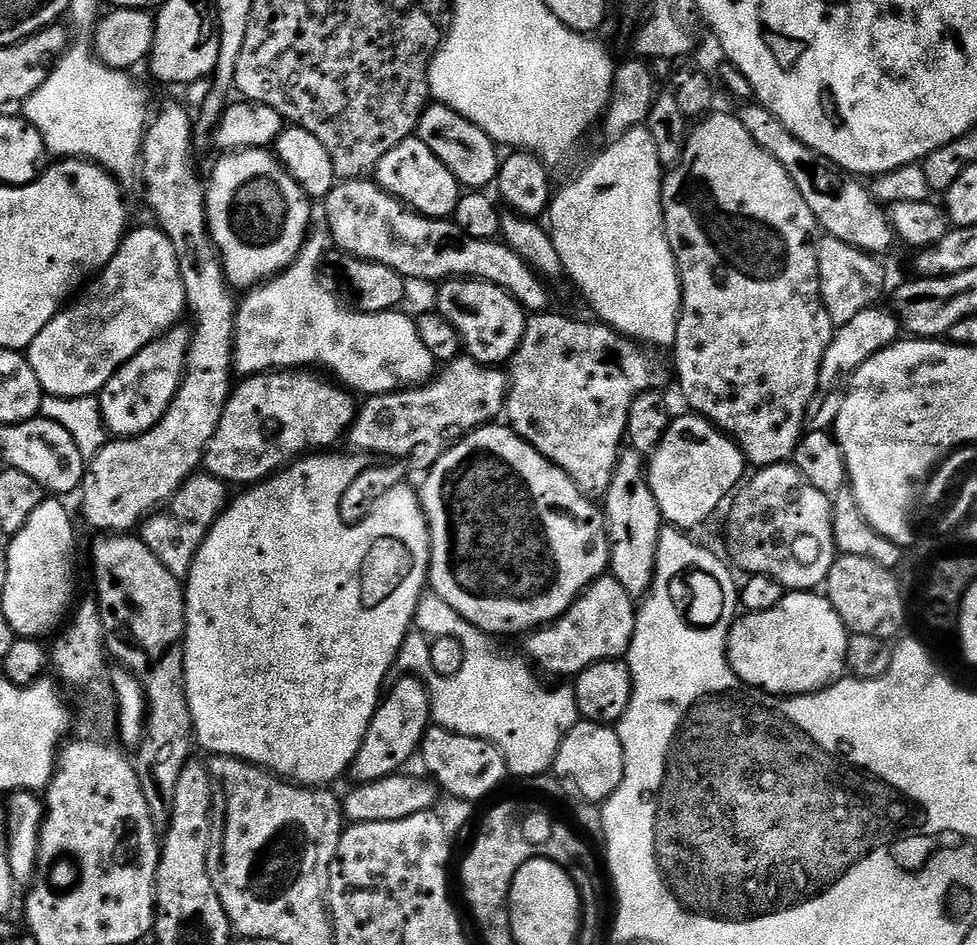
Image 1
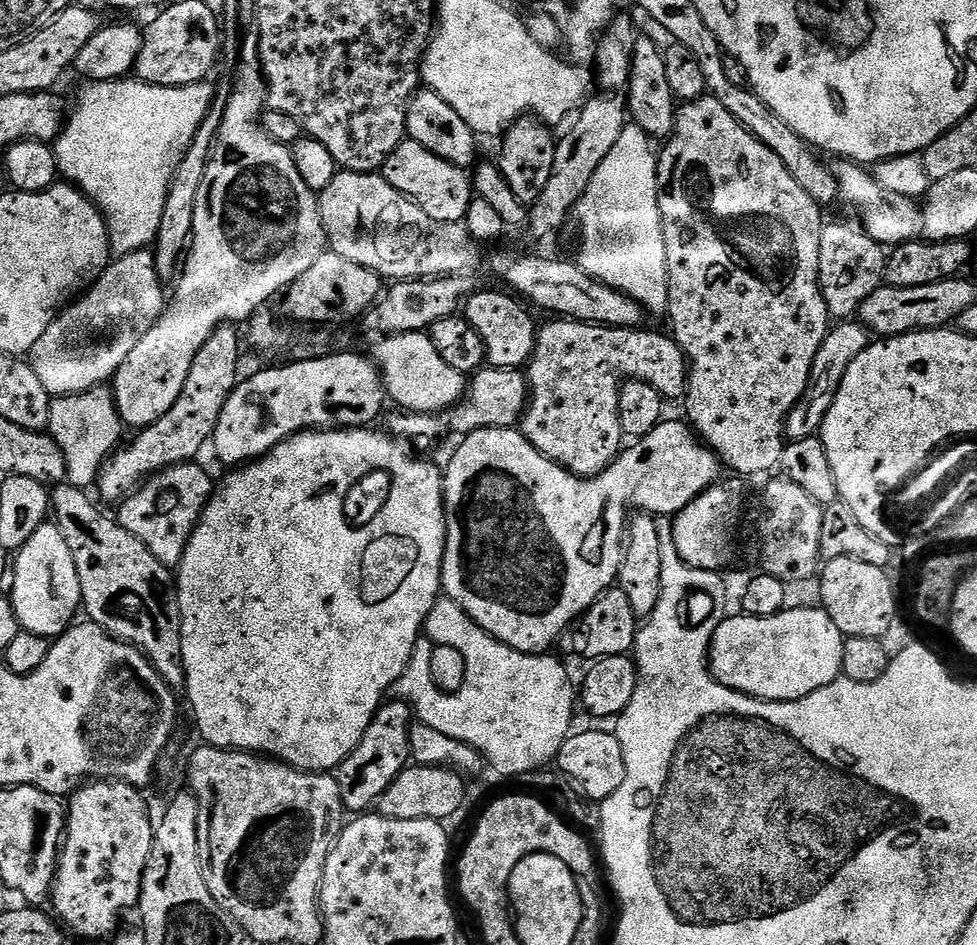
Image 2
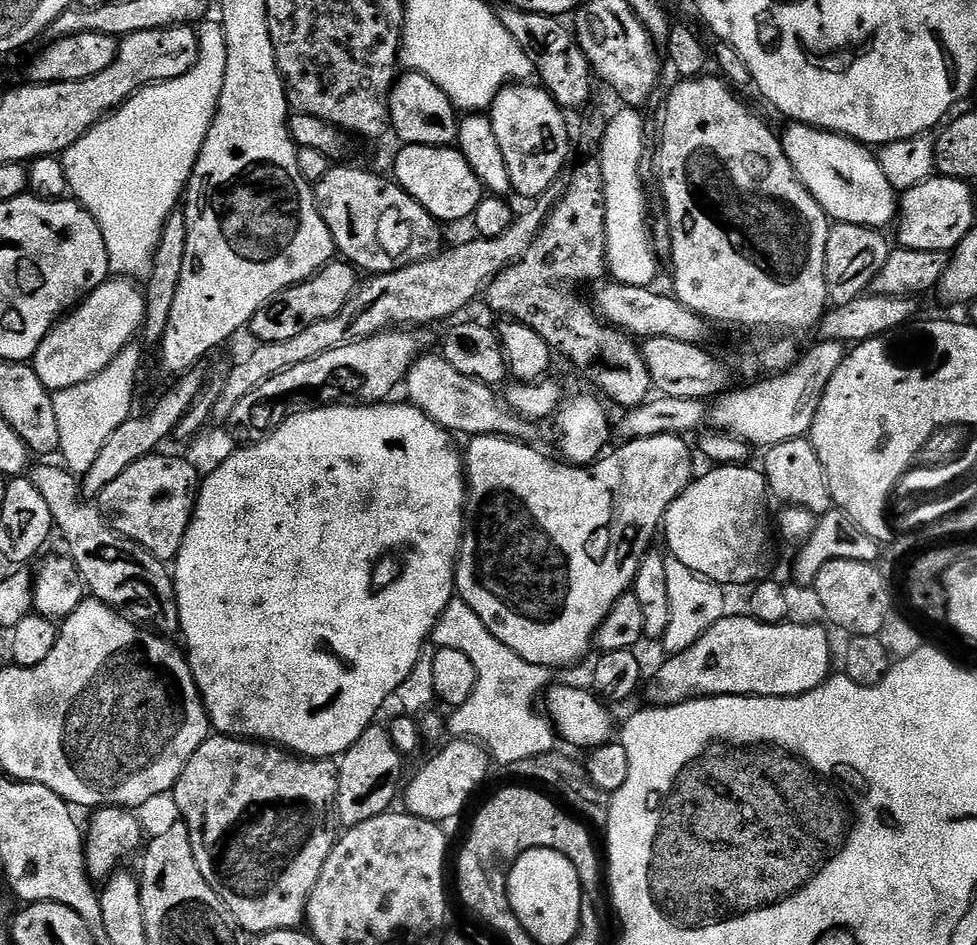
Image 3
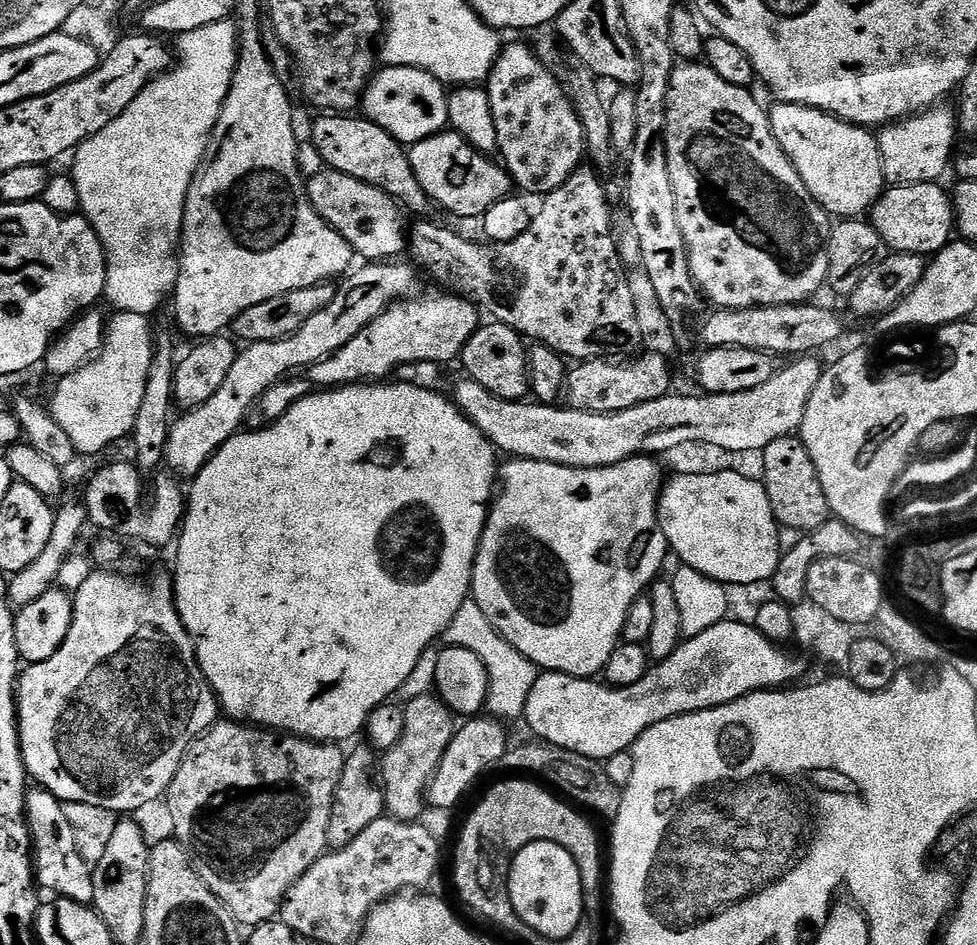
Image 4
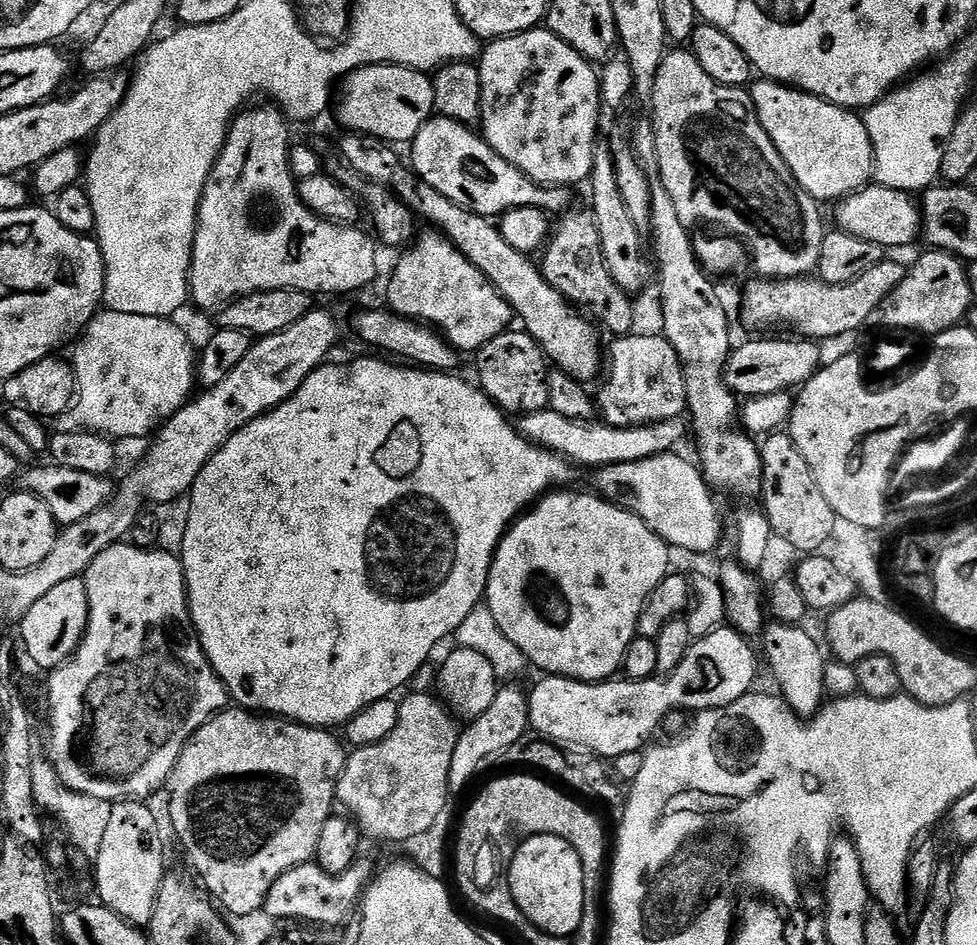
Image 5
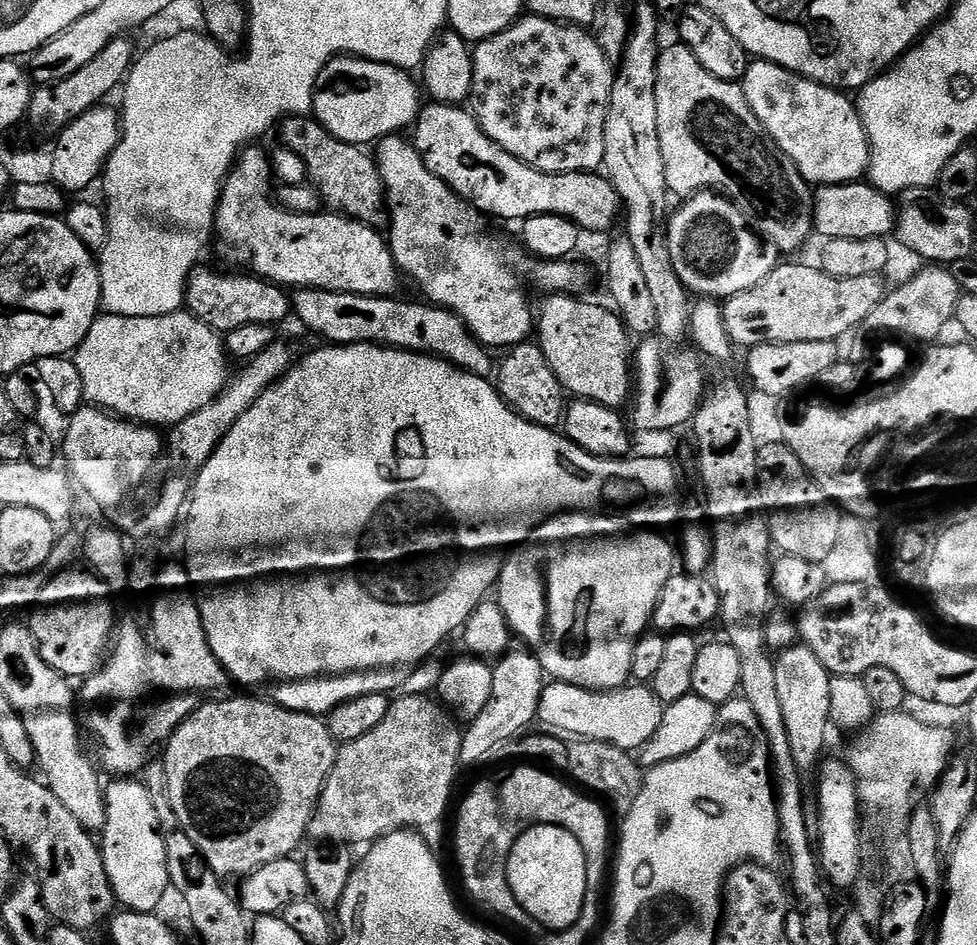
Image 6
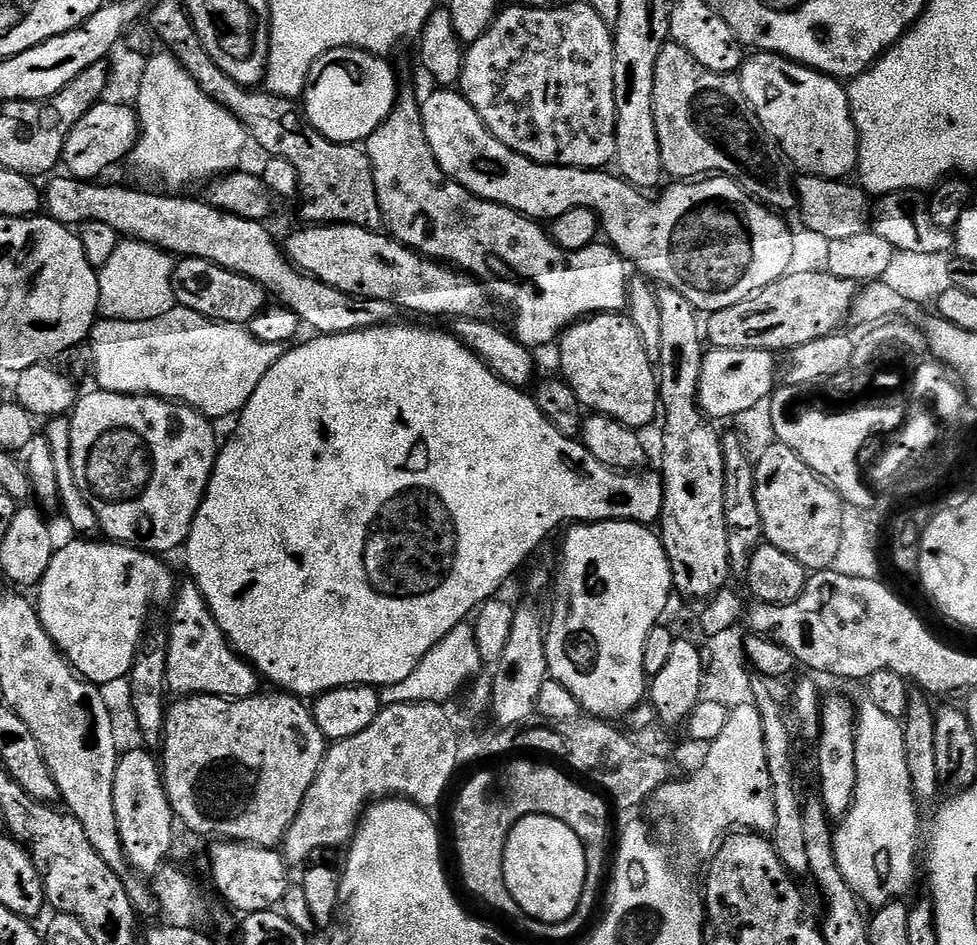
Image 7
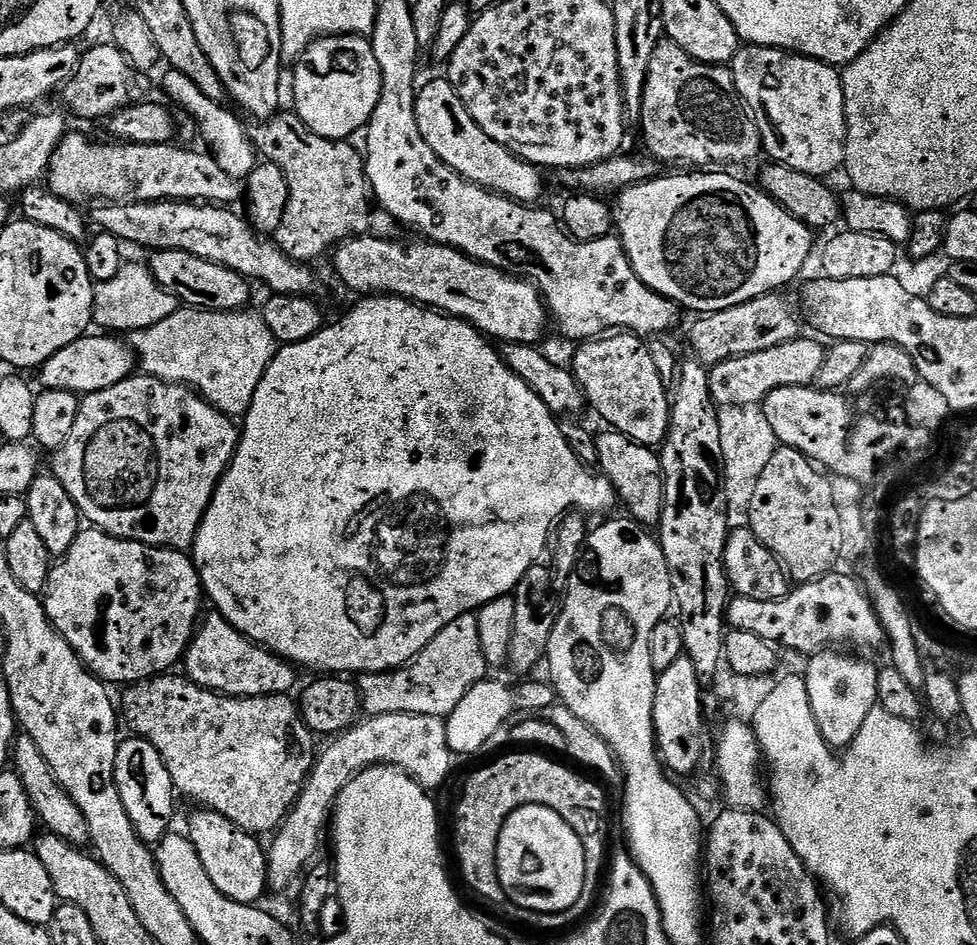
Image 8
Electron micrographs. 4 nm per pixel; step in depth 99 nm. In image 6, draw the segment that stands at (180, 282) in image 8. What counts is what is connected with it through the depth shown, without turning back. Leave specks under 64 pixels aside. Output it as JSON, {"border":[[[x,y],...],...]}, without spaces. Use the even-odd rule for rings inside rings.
{"border":[[[197,266],[189,274],[188,289],[184,291],[184,302],[187,311],[202,322],[209,324],[216,332],[227,334],[238,330],[238,326],[250,326],[251,324],[280,326],[280,323],[290,316],[290,296],[281,285],[274,284],[271,280],[262,280],[255,274],[231,276],[228,272],[211,272],[210,269],[204,267]]]}

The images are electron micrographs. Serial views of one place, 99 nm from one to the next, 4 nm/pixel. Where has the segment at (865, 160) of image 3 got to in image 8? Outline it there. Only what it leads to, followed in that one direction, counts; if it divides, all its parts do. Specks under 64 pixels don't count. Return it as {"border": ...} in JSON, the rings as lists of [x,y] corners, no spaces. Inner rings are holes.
{"border":[[[744,46],[732,59],[730,71],[740,96],[748,105],[760,127],[760,139],[765,153],[772,155],[777,164],[810,174],[828,178],[831,172],[844,168],[846,154],[846,110],[844,109],[844,82],[841,73],[833,65],[811,60],[783,48]]]}

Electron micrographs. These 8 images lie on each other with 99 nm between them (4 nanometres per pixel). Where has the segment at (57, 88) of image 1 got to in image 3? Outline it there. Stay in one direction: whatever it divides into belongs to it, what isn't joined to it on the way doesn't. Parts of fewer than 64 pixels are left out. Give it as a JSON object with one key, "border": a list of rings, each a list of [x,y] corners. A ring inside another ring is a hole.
{"border":[[[208,18],[199,25],[200,56],[182,78],[151,84],[116,109],[111,116],[98,121],[74,146],[62,153],[69,193],[98,222],[102,238],[106,238],[108,270],[116,278],[144,278],[152,271],[158,238],[172,212],[177,211],[200,151],[222,98],[222,82],[226,74],[226,42],[222,26]]]}

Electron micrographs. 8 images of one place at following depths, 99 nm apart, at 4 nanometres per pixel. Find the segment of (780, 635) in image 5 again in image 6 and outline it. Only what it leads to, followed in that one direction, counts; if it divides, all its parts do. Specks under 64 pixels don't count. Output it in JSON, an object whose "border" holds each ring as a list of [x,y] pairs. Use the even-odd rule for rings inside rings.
{"border":[[[797,642],[792,648],[787,648],[786,651],[779,653],[779,655],[775,657],[775,662],[776,669],[774,670],[774,674],[778,681],[778,699],[782,705],[782,718],[786,718],[786,730],[787,733],[790,734],[790,748],[793,751],[794,762],[798,763],[798,768],[801,772],[808,772],[810,769],[813,771],[819,765],[820,757],[818,758],[818,756],[823,752],[826,744],[828,723],[831,725],[834,720],[834,705],[832,702],[832,685],[834,683],[834,677],[832,673],[826,670],[826,666],[822,666],[822,662],[818,662],[818,657],[814,655],[814,650],[810,650],[802,642]]]}

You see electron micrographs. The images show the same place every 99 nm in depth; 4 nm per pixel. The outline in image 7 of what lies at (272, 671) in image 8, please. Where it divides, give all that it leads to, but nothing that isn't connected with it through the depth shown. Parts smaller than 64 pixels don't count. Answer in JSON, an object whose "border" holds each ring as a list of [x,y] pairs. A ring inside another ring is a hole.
{"border":[[[195,582],[177,591],[171,605],[172,622],[168,629],[168,675],[167,691],[177,692],[177,697],[185,696],[226,696],[229,700],[244,700],[257,695],[261,677],[244,657],[236,653],[228,643],[228,637],[212,616],[200,588]]]}

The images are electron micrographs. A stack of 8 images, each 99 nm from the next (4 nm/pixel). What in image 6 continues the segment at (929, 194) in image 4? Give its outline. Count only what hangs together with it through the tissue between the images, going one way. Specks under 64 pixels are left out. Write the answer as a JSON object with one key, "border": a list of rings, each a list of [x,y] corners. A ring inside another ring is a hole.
{"border":[[[853,182],[851,184],[825,184],[817,187],[814,192],[812,218],[817,233],[821,232],[824,240],[834,238],[888,238],[893,235],[898,223],[898,208],[890,201],[889,193],[879,192],[868,182]]]}

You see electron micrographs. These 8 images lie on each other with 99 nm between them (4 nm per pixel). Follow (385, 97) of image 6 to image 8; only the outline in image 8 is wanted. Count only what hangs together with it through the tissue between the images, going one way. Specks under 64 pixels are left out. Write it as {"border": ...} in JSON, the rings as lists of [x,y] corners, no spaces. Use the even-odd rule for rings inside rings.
{"border":[[[321,36],[295,61],[296,73],[292,76],[292,96],[296,99],[296,115],[322,138],[348,140],[356,131],[367,125],[378,106],[382,90],[382,74],[378,70],[378,58],[374,58],[371,43],[362,36]]]}

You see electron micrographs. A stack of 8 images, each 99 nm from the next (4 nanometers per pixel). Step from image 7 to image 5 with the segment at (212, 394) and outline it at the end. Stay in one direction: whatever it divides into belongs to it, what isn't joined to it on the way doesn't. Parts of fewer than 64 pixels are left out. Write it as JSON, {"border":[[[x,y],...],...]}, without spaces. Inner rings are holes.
{"border":[[[97,311],[74,344],[76,353],[70,357],[70,365],[75,373],[75,399],[70,408],[70,415],[59,417],[58,423],[61,424],[59,427],[64,430],[73,428],[94,432],[115,438],[117,441],[132,440],[135,436],[146,435],[148,431],[151,433],[157,425],[183,408],[193,399],[192,387],[195,389],[198,384],[196,378],[198,352],[195,347],[192,349],[187,334],[175,324],[176,322],[175,319],[163,316]]]}

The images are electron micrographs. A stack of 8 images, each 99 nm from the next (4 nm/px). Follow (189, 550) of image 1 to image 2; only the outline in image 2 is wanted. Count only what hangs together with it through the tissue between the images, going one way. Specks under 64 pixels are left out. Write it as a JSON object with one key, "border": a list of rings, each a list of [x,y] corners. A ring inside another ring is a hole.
{"border":[[[189,462],[187,464],[175,464],[172,468],[164,468],[161,472],[156,472],[148,477],[135,492],[124,497],[119,505],[118,519],[122,527],[127,532],[134,534],[162,562],[167,568],[179,569],[182,562],[182,554],[190,542],[192,532],[196,529],[196,523],[200,521],[200,516],[204,513],[204,508],[208,504],[214,491],[214,480],[208,477],[206,469],[200,462]]]}

